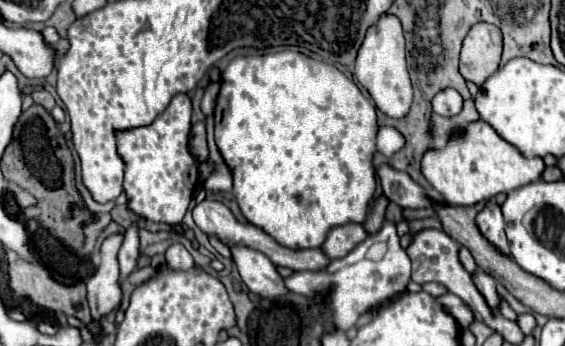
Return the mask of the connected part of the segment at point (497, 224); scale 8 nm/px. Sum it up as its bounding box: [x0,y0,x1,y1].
[476,202,510,256]

